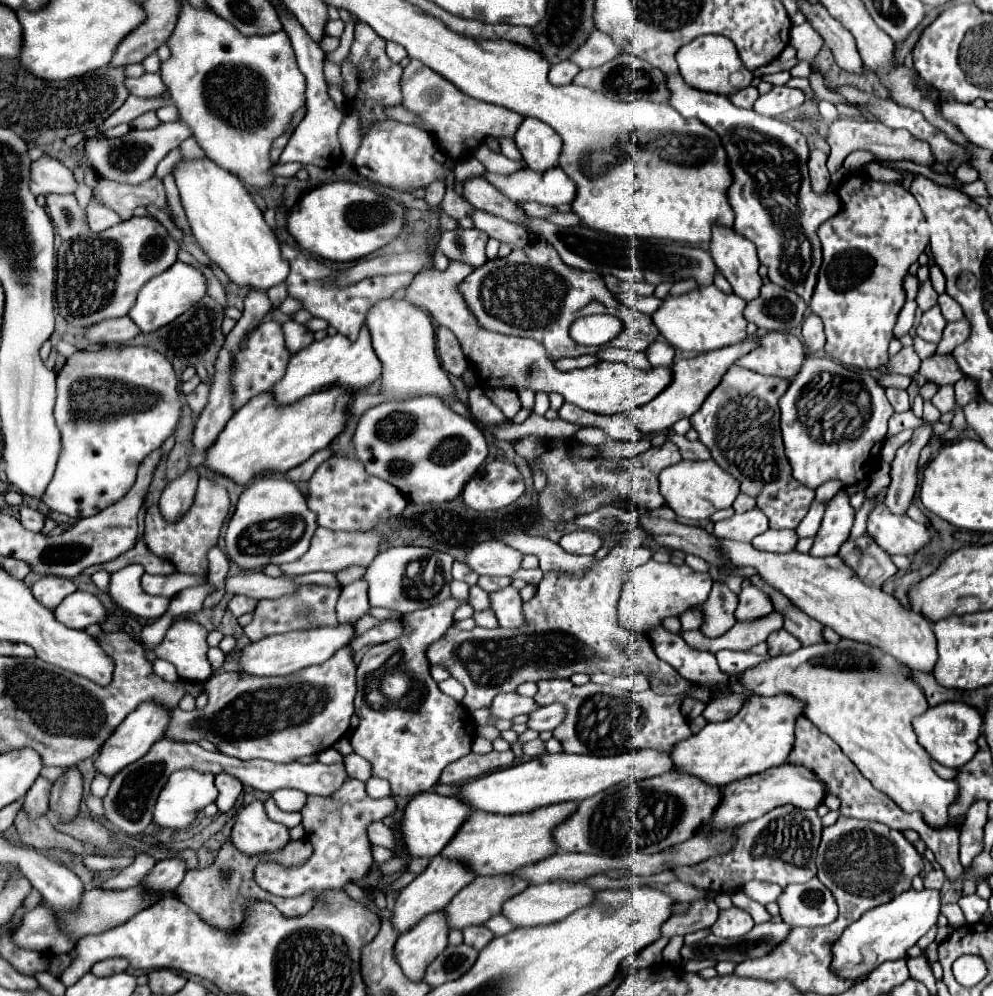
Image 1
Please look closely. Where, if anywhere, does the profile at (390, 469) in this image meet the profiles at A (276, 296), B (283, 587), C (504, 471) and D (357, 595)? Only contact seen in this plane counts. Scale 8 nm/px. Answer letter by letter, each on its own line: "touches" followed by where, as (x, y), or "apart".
A: apart
B: apart
C: touches (471, 476)
D: apart

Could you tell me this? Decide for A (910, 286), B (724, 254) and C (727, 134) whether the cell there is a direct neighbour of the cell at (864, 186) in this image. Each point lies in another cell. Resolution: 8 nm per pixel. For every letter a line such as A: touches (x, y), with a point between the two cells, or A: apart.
A: touches (903, 286)
B: apart
C: touches (821, 245)

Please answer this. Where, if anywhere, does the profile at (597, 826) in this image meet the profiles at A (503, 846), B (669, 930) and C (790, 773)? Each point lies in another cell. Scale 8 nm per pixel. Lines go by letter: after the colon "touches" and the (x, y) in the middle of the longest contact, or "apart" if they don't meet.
A: touches (560, 824)
B: apart
C: touches (718, 806)

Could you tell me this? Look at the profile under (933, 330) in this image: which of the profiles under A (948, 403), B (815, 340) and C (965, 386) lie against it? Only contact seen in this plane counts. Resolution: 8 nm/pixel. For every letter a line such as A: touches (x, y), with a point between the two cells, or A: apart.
A: apart
B: apart
C: apart

